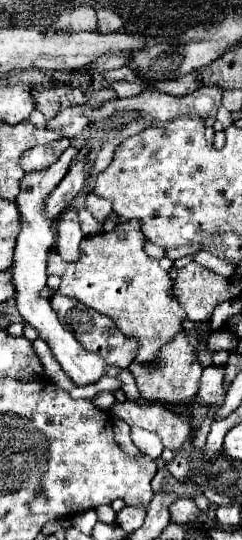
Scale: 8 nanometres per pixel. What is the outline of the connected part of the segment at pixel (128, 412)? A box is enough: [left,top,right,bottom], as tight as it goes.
[113,403,191,451]

